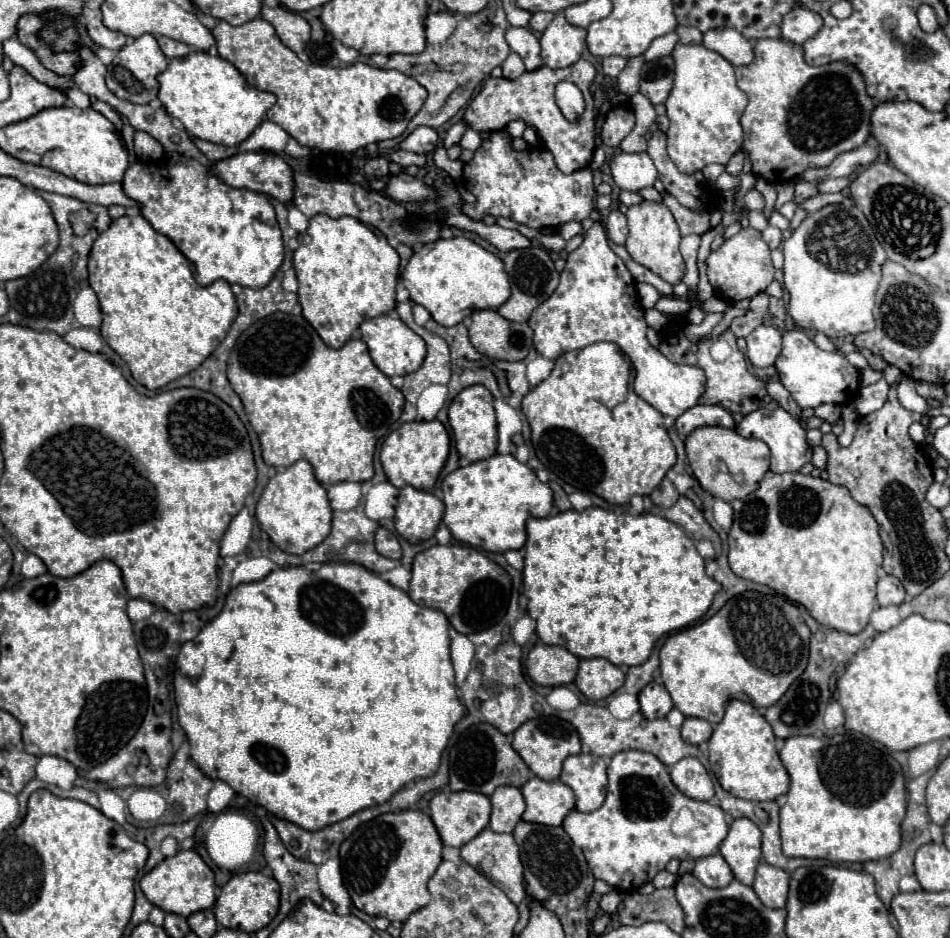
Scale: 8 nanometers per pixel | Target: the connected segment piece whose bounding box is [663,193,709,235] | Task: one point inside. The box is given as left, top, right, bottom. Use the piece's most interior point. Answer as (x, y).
(689, 222)

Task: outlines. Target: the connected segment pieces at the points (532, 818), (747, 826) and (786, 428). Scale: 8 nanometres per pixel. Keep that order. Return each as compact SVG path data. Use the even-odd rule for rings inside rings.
M539 777L529 779L521 789L527 809L523 819L541 825L561 825L565 815L575 807L575 795L571 787L561 781L543 781Z
M735 819L719 853L729 863L737 881L751 885L761 859L761 831L751 819Z
M755 409L749 415L745 415L741 419L741 423L735 425L735 431L743 437L753 437L753 439L761 439L769 445L771 449L771 471L773 473L787 473L787 471L799 471L805 463L811 461L811 453L809 445L807 445L807 437L805 437L805 429L799 425L799 421L795 417L791 417L785 409Z

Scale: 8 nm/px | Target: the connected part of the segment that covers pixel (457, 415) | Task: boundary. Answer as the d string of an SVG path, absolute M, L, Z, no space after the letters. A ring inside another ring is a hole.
M481 385L465 387L465 391L461 391L461 395L457 395L457 399L451 401L447 413L449 413L451 431L455 437L455 447L461 457L469 461L479 461L495 453L497 421L495 421L495 409L493 409L493 395L485 387Z

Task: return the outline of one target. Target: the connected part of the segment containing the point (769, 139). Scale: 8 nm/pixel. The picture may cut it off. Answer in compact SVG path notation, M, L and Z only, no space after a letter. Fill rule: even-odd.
M757 39L753 45L755 59L749 65L735 67L737 87L747 93L747 107L741 115L741 127L745 131L743 149L749 153L753 175L769 183L783 183L797 179L809 167L825 167L837 155L853 151L869 139L869 115L875 101L867 95L861 73L843 61L835 61L823 67L807 65L803 49L797 43L783 39Z

